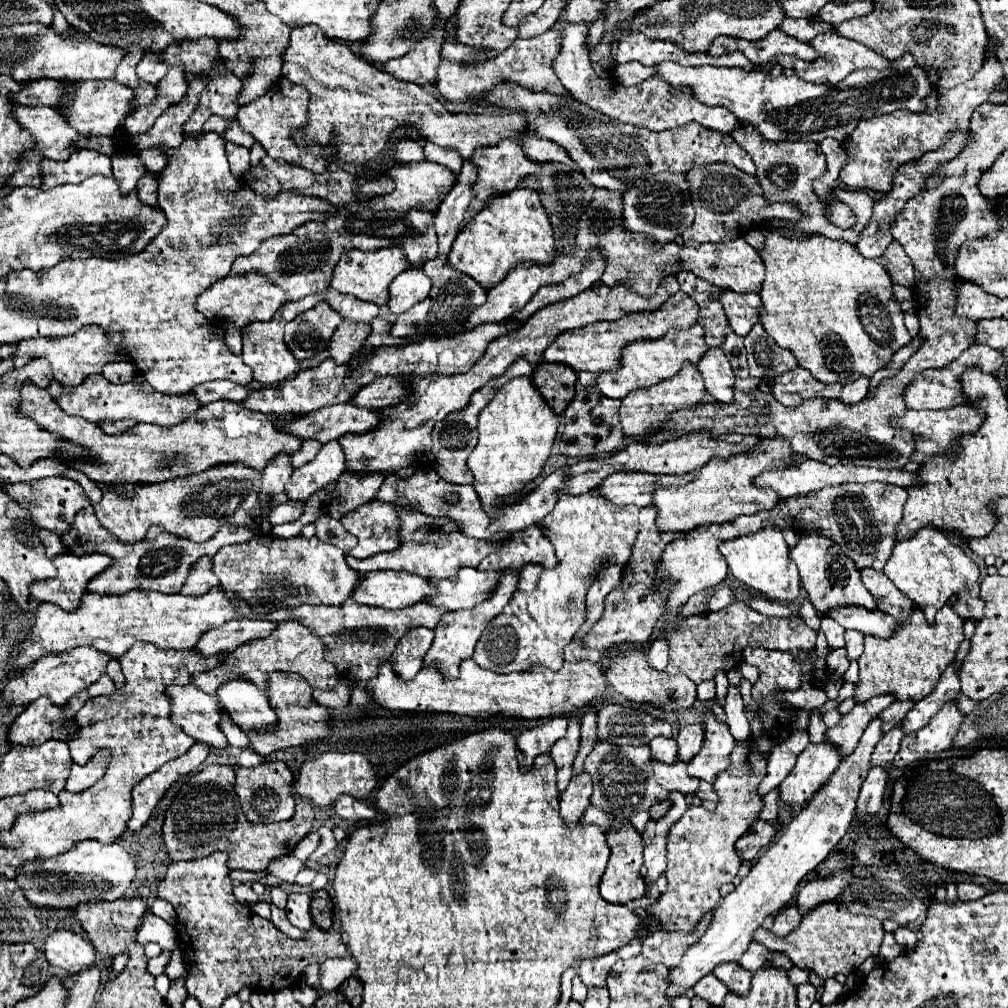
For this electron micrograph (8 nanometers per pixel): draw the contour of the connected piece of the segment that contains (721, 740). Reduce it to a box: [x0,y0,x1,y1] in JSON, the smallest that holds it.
[688,713,736,783]

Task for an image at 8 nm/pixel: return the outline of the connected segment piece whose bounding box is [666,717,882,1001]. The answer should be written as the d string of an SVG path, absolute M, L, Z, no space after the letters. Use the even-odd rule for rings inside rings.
M876 717L868 723L856 751L848 755L848 759L844 757L840 761L830 781L814 795L814 799L800 811L800 815L794 817L792 823L786 825L776 835L772 845L752 865L748 877L744 877L734 891L730 891L726 897L720 899L704 937L684 953L682 961L674 969L670 969L668 991L666 991L668 1001L684 995L704 975L712 973L716 965L736 963L742 957L742 953L748 949L748 945L754 941L754 931L762 925L764 917L782 911L788 905L788 901L794 897L798 883L834 851L834 847L846 835L854 819L858 791L868 775L870 755L876 743L880 741L880 737L882 737L882 723Z

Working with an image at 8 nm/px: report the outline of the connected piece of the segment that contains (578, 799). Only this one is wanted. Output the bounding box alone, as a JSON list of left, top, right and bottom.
[560,773,592,827]

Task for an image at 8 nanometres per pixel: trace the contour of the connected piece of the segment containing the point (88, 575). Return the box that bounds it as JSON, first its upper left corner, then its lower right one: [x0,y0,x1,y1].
[30,553,112,611]

